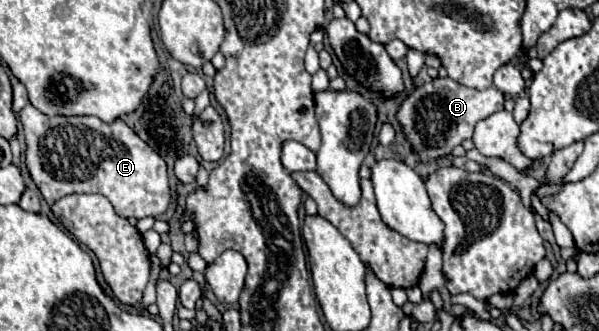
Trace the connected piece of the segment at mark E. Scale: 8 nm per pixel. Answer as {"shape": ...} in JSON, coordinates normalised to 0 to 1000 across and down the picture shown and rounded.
{"shape":[[[55,317],[38,323],[32,360],[45,432],[48,529],[82,619],[115,583],[169,583],[212,662],[262,656],[282,631],[285,571],[275,486],[202,360],[172,372],[162,353],[78,353]]]}

